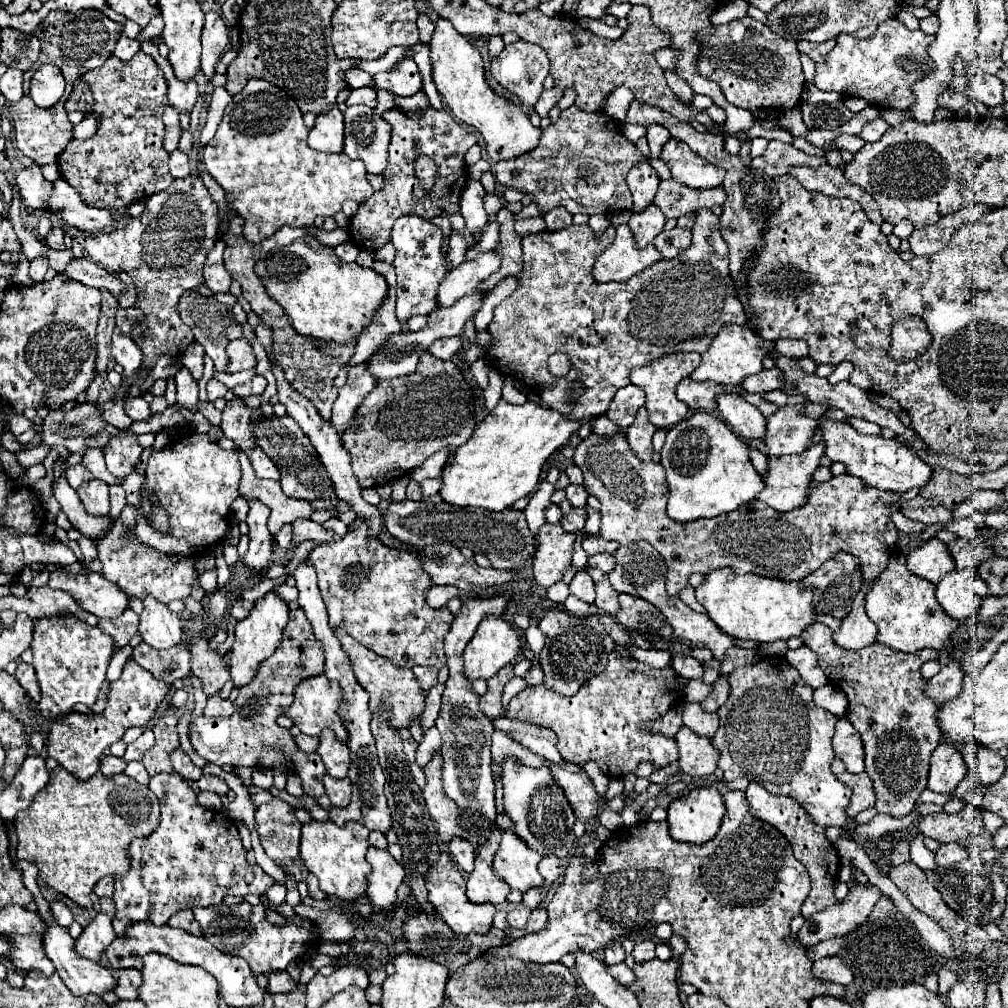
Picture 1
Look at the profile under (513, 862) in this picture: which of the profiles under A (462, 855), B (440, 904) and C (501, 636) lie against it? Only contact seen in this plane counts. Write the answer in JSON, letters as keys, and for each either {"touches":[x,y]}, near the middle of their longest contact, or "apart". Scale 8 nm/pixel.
{"A":"apart","B":"apart","C":"apart"}

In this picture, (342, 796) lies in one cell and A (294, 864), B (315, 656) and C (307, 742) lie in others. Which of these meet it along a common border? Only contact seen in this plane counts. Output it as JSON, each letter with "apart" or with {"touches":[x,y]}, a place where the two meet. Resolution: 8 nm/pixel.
{"A":"apart","B":{"touches":[323,784]},"C":"apart"}

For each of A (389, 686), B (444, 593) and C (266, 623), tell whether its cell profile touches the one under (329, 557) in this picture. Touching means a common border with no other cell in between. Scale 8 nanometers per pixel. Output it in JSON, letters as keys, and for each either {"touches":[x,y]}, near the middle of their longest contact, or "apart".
{"A":{"touches":[371,649]},"B":{"touches":[427,602]},"C":"apart"}

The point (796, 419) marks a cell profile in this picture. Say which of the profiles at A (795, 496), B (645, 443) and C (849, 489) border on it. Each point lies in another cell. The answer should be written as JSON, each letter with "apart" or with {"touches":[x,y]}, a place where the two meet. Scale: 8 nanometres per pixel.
{"A":{"touches":[788,454]},"B":"apart","C":"apart"}

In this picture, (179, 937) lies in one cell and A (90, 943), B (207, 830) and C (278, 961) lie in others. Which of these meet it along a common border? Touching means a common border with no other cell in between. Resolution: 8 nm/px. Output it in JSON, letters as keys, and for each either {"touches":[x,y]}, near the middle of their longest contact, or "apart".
{"A":{"touches":[109,944]},"B":{"touches":[138,922]},"C":{"touches":[230,954]}}

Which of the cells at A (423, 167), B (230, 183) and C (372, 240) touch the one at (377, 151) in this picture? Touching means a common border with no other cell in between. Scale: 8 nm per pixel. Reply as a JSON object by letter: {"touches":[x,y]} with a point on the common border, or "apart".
{"A":"apart","B":{"touches":[357,159]},"C":{"touches":[389,142]}}

